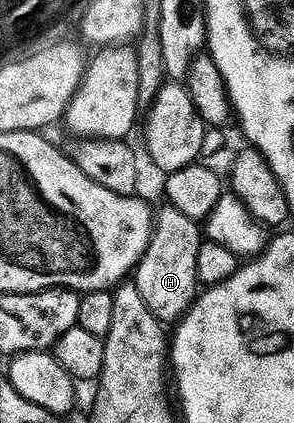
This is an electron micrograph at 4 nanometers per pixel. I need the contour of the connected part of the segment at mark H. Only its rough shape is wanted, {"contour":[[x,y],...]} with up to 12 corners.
{"contour":[[156,216],[135,284],[156,319],[180,320],[199,294],[202,228]]}

